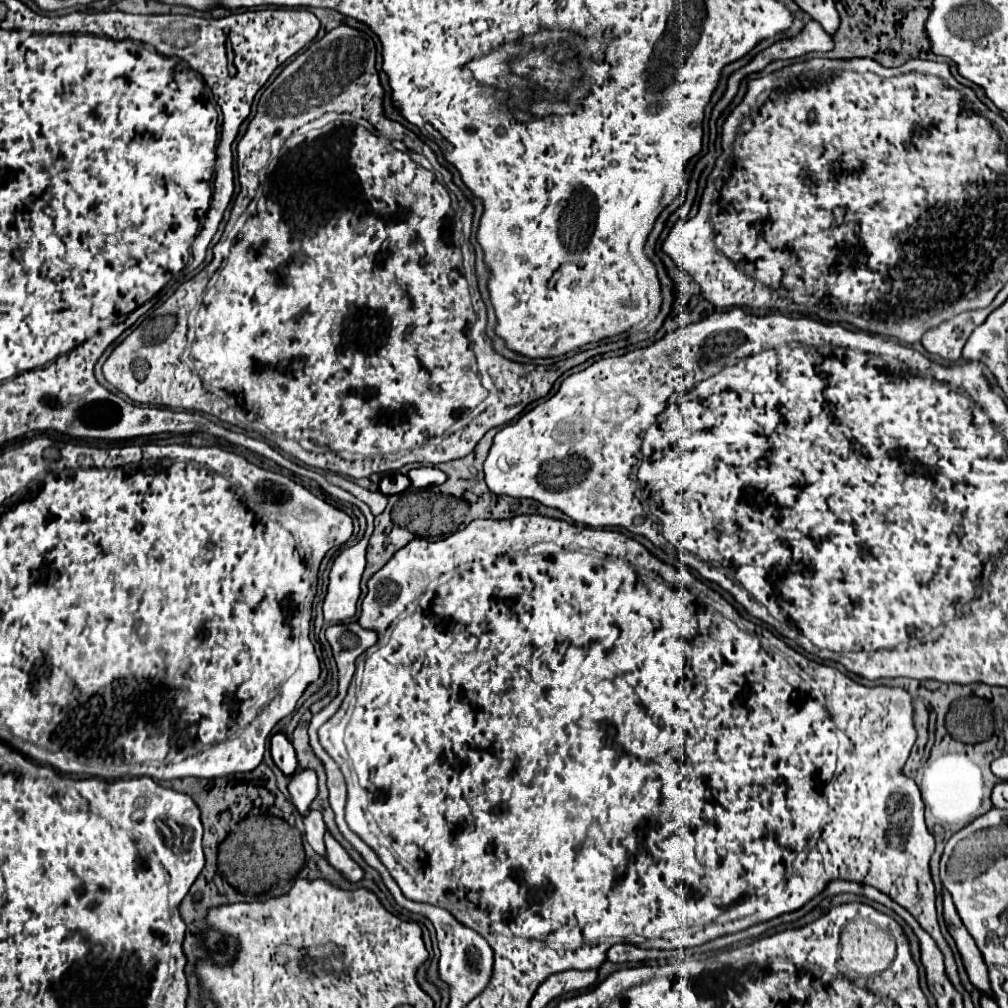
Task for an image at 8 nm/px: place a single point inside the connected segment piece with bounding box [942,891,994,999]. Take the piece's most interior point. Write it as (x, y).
(975, 967)

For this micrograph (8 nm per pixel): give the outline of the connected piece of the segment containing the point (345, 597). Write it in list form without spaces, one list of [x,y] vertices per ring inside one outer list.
[[[366,533],[362,541],[354,547],[344,549],[330,571],[328,595],[324,599],[324,621],[344,621],[354,617],[356,603],[360,597],[360,577],[366,565],[366,545],[370,535]]]

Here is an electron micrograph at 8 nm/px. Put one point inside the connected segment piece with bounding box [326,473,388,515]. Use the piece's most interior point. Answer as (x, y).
(375, 500)

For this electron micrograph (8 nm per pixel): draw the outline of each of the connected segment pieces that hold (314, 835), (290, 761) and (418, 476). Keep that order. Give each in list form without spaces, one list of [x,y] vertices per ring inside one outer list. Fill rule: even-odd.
[[[310,811],[310,815],[304,819],[304,839],[306,843],[318,853],[318,855],[326,855],[326,847],[324,847],[324,835],[326,835],[326,825],[322,821],[322,813],[320,811]]]
[[[276,733],[276,735],[272,737],[272,743],[270,743],[270,745],[272,745],[272,747],[270,747],[272,759],[274,759],[274,763],[278,765],[278,769],[280,769],[286,777],[294,775],[294,771],[296,771],[296,767],[298,767],[298,761],[296,761],[294,747],[292,747],[292,743],[286,739],[286,735]]]
[[[416,467],[408,473],[408,477],[412,485],[418,489],[424,489],[428,485],[442,485],[448,479],[448,475],[438,467]]]

